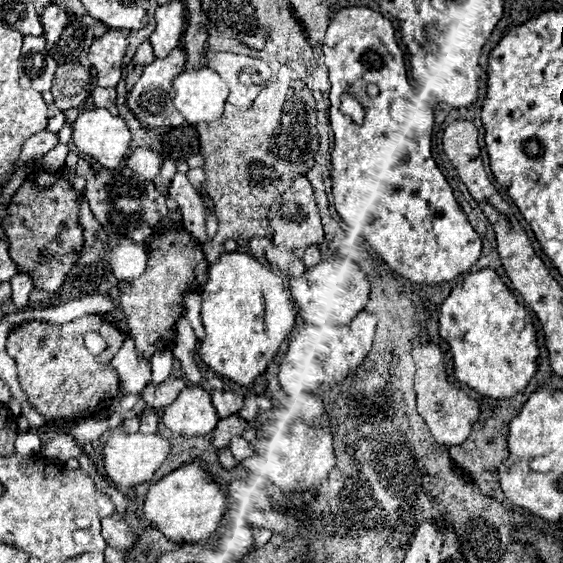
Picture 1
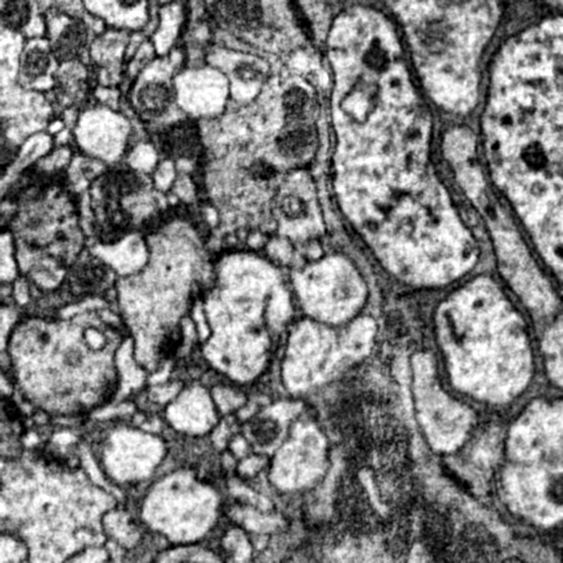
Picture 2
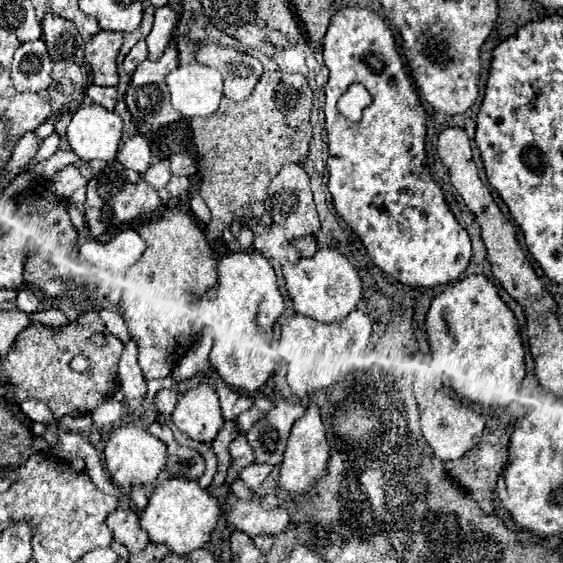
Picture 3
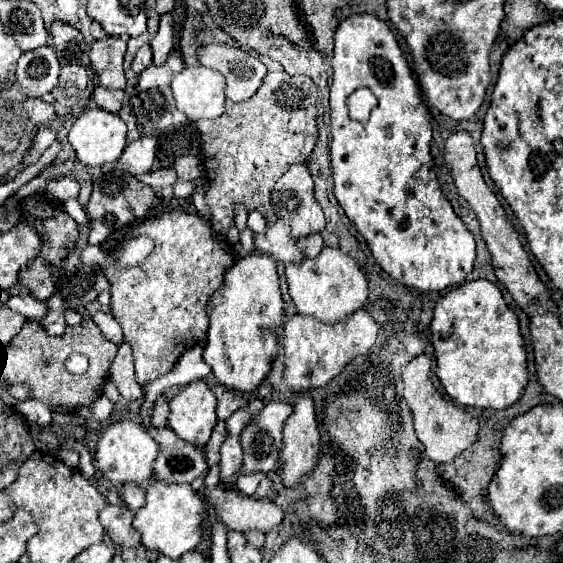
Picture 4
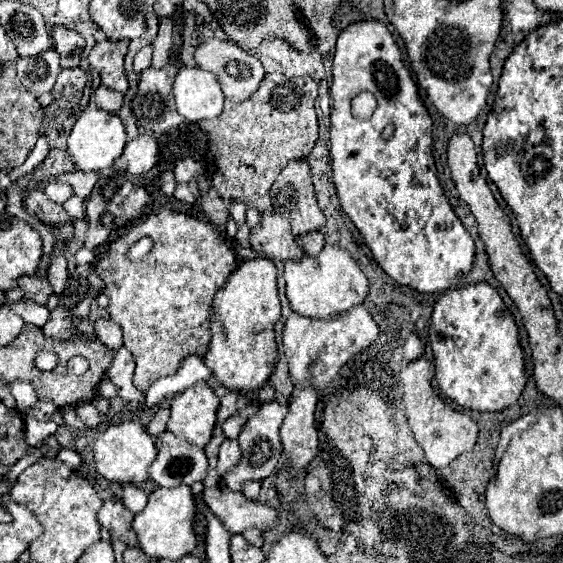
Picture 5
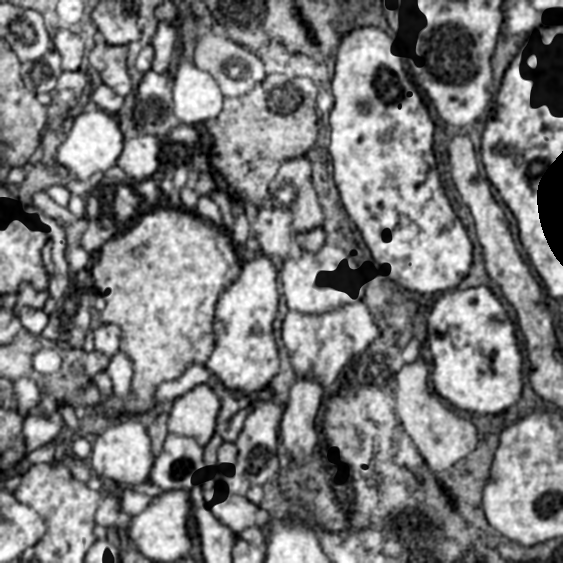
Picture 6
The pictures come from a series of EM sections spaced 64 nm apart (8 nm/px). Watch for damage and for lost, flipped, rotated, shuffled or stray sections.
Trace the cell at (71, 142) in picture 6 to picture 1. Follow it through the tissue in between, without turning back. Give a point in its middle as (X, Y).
(104, 137)

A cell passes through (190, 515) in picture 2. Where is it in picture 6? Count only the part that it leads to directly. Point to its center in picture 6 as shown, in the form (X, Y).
(160, 532)

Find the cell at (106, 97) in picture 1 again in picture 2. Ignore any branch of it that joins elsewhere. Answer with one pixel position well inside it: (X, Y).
(106, 95)

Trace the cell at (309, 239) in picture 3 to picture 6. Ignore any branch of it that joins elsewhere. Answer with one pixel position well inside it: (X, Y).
(313, 242)

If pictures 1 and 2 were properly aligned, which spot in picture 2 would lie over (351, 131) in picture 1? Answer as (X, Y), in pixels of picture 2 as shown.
(353, 127)

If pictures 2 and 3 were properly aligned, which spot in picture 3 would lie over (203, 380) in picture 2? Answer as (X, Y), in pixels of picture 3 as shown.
(209, 382)

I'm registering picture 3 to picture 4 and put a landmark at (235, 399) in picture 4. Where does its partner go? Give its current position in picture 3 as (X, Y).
(241, 401)

